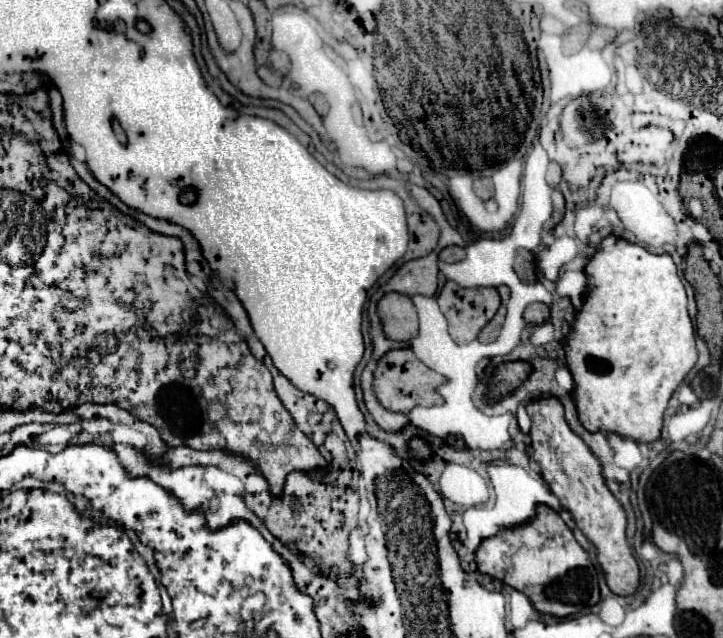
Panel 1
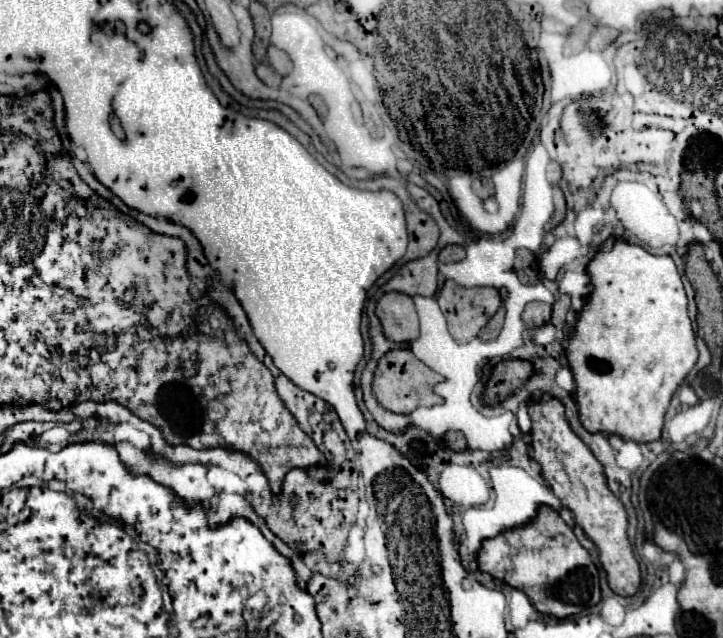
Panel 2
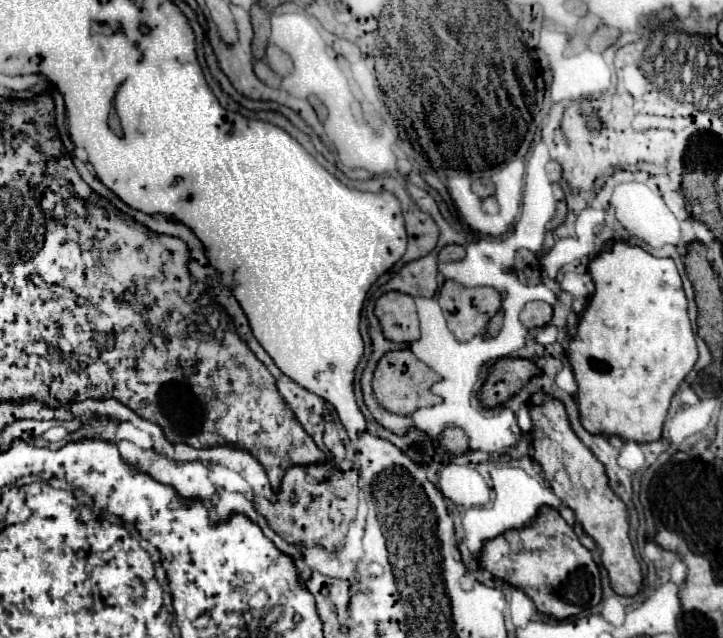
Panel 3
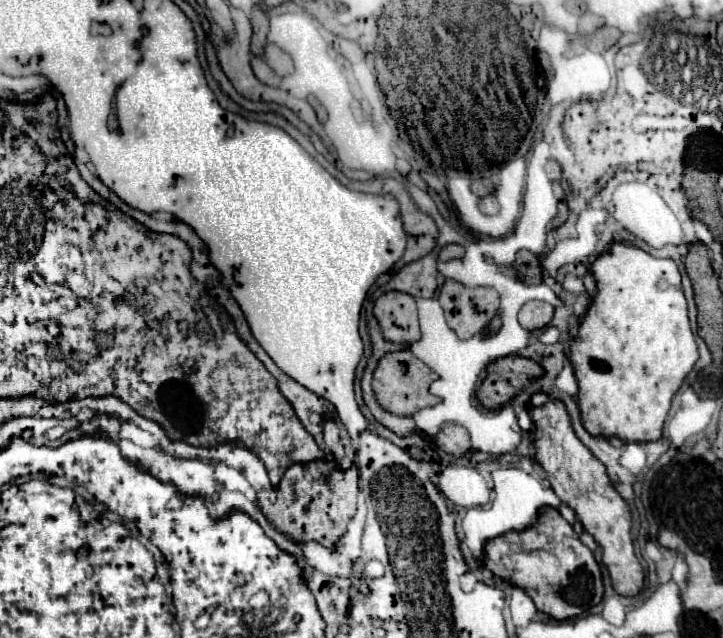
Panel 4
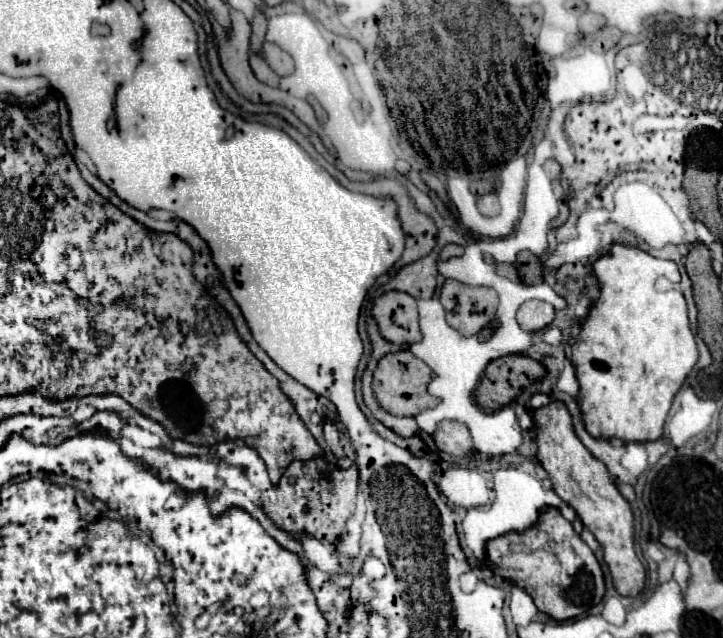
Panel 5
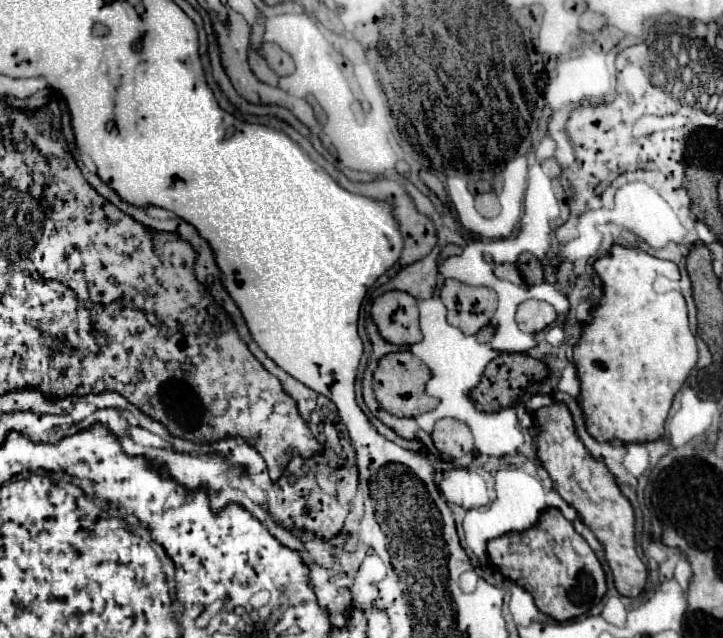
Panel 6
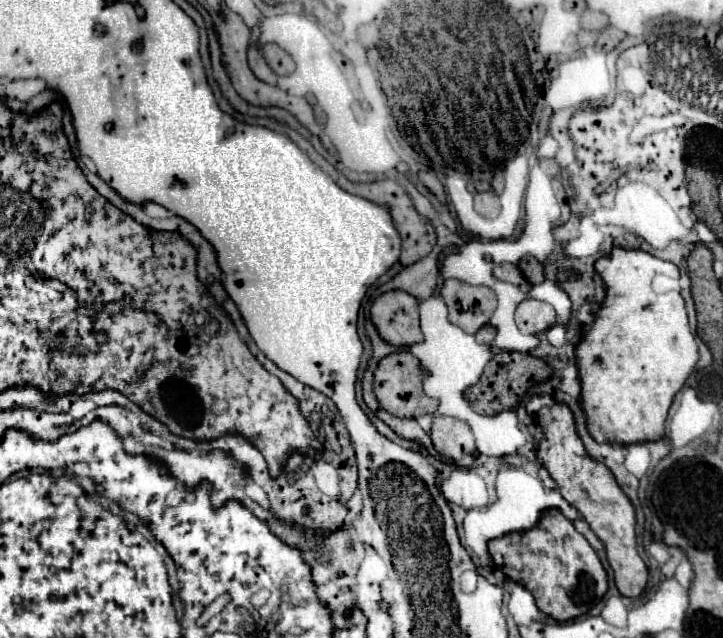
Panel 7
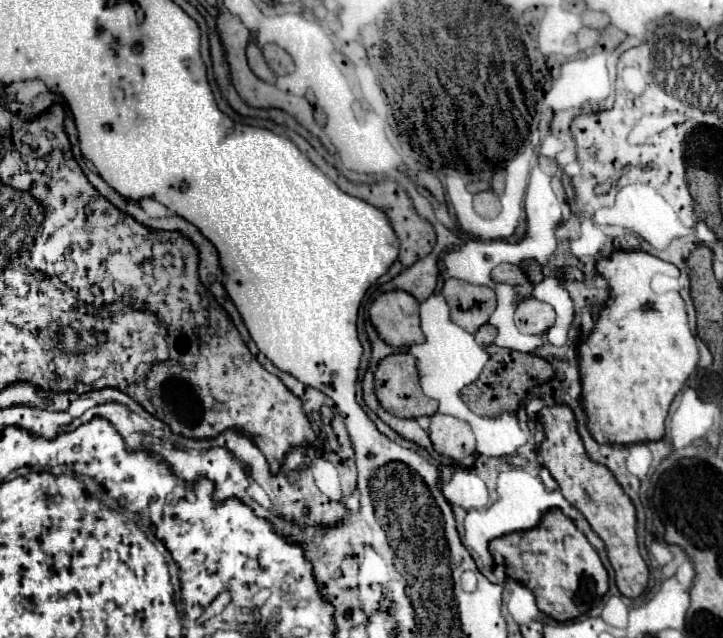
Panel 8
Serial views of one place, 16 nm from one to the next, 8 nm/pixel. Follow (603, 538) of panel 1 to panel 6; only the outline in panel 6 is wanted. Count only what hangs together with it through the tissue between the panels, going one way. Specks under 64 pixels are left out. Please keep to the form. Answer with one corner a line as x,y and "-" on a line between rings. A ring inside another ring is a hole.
554,402
534,412
538,424
538,460
550,474
556,492
580,514
582,522
594,532
604,546
606,562
614,576
614,586
622,596
638,596
646,584
646,568
636,554
634,512
630,502
618,490
612,474
604,464
592,460
588,450
574,432
572,416
562,402

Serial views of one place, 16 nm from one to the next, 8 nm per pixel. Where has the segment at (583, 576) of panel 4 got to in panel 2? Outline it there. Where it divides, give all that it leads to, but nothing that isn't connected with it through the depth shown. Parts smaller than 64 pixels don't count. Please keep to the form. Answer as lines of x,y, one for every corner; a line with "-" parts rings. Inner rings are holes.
540,506
532,522
484,540
476,554
476,562
482,572
522,590
542,614
566,618
600,602
598,570
590,554
578,544
574,532
560,514
548,506

